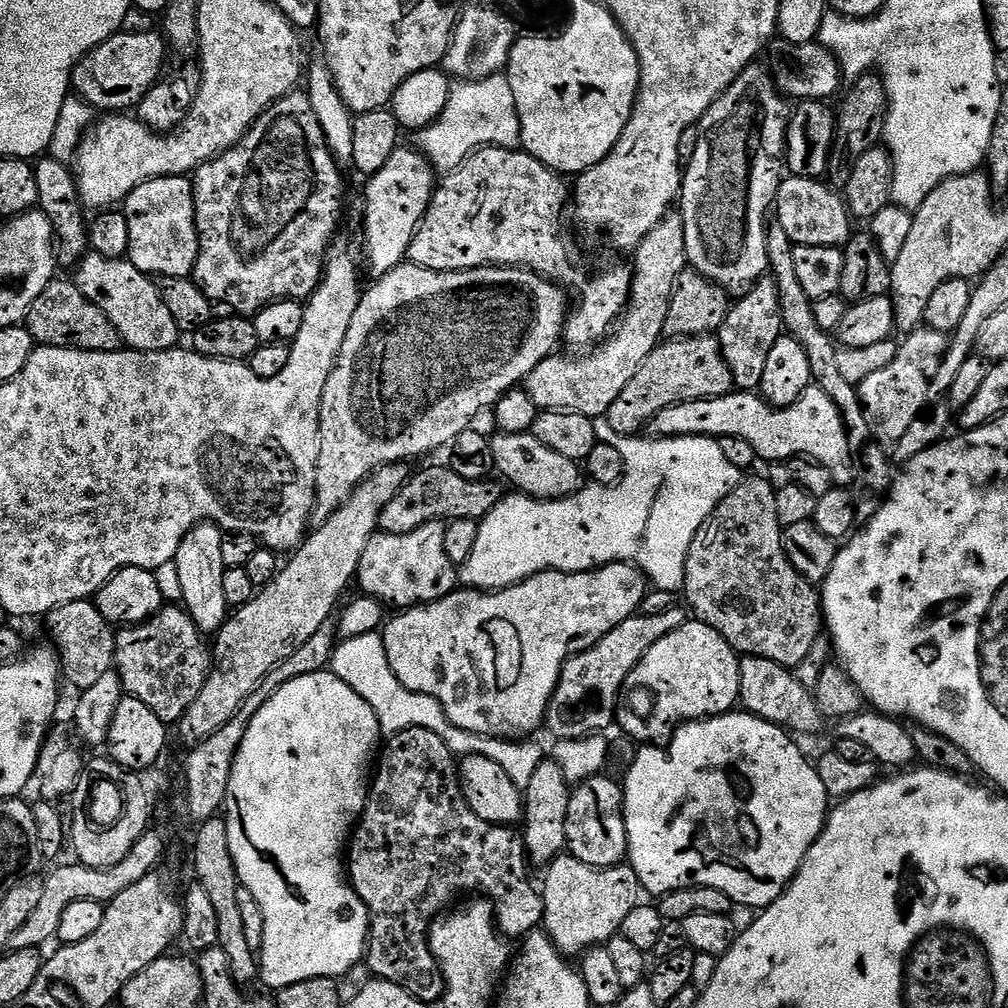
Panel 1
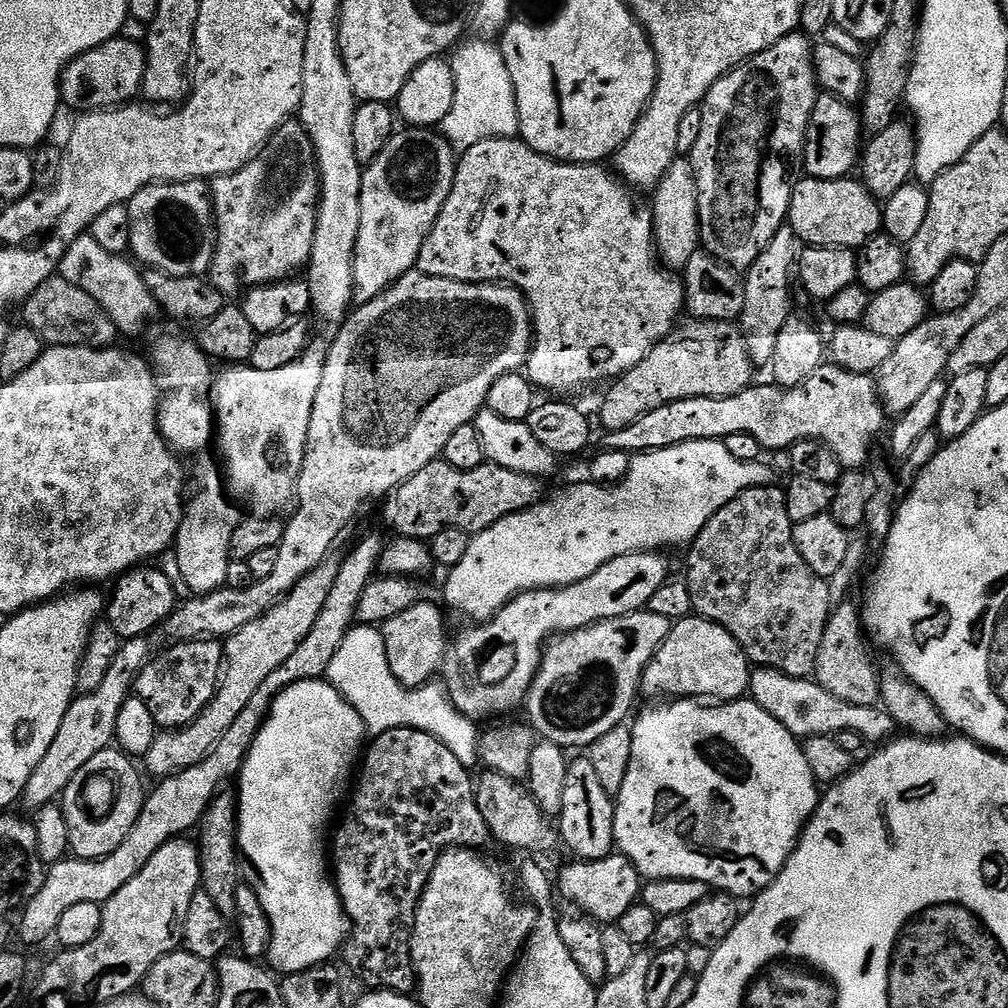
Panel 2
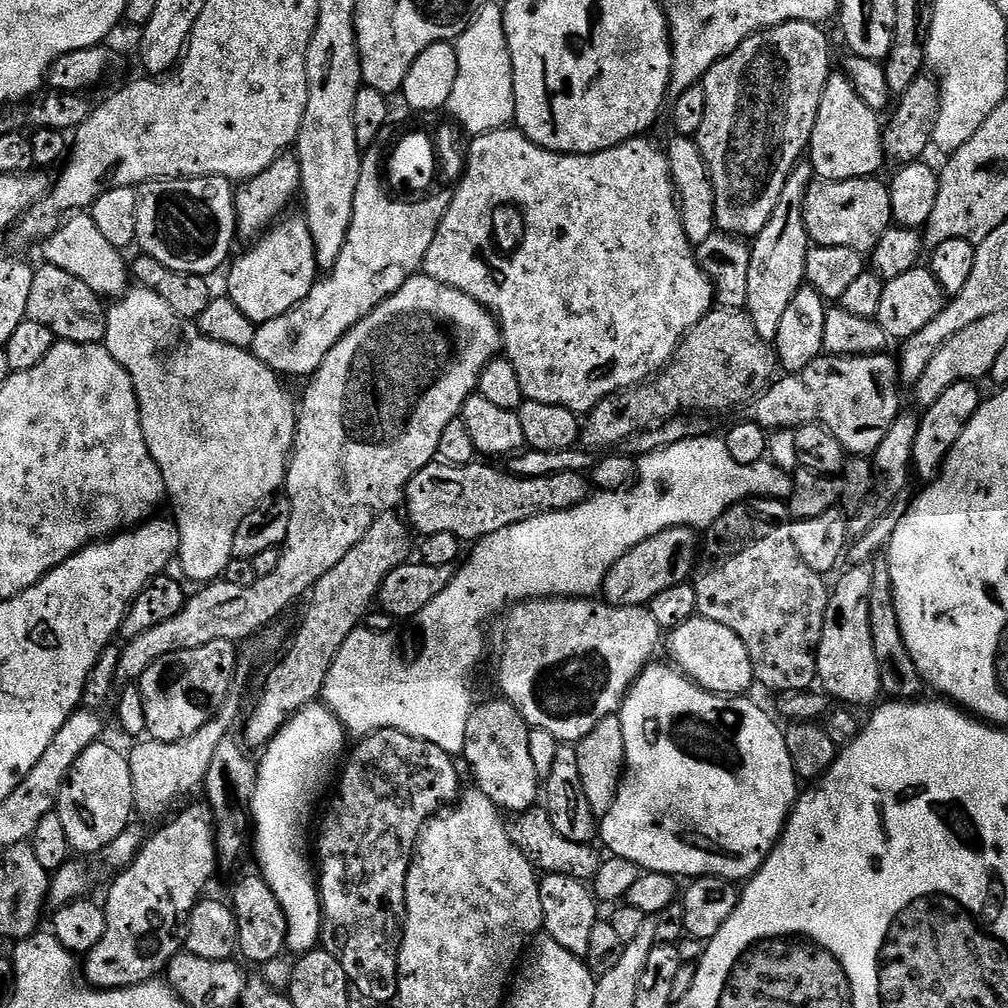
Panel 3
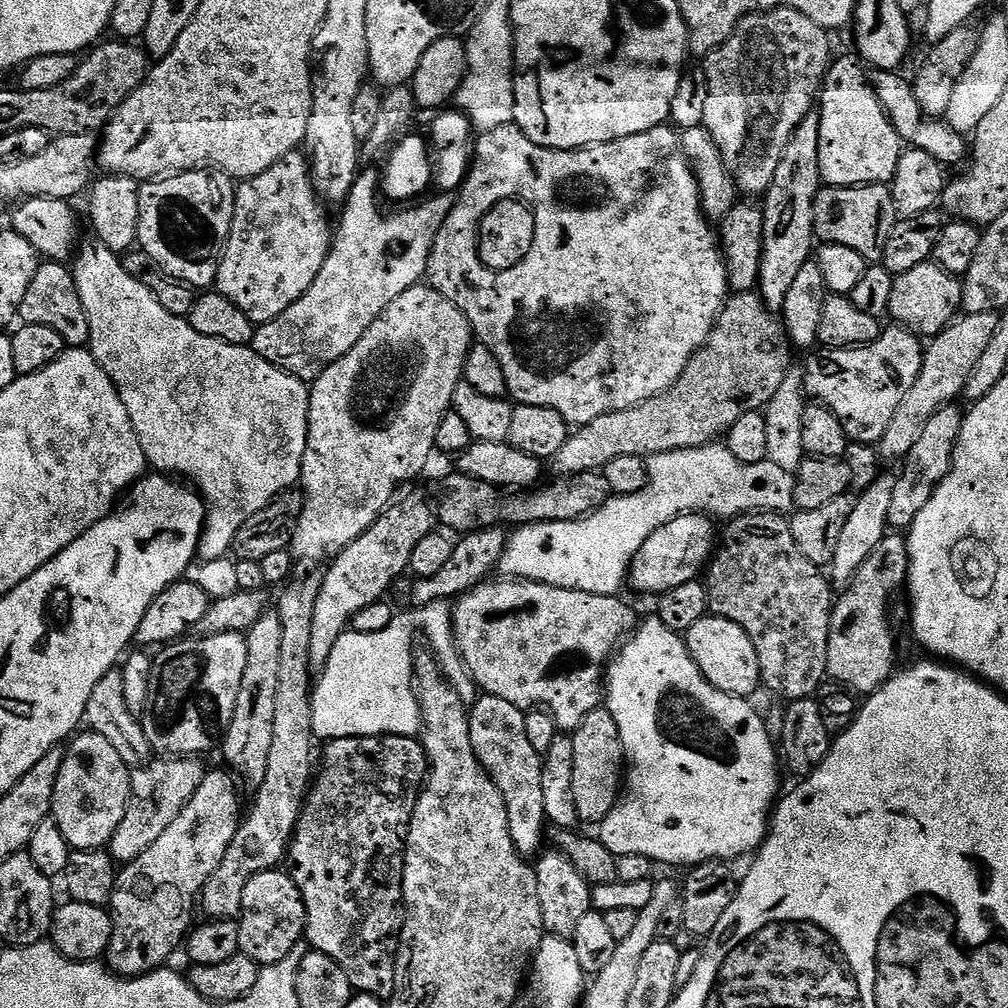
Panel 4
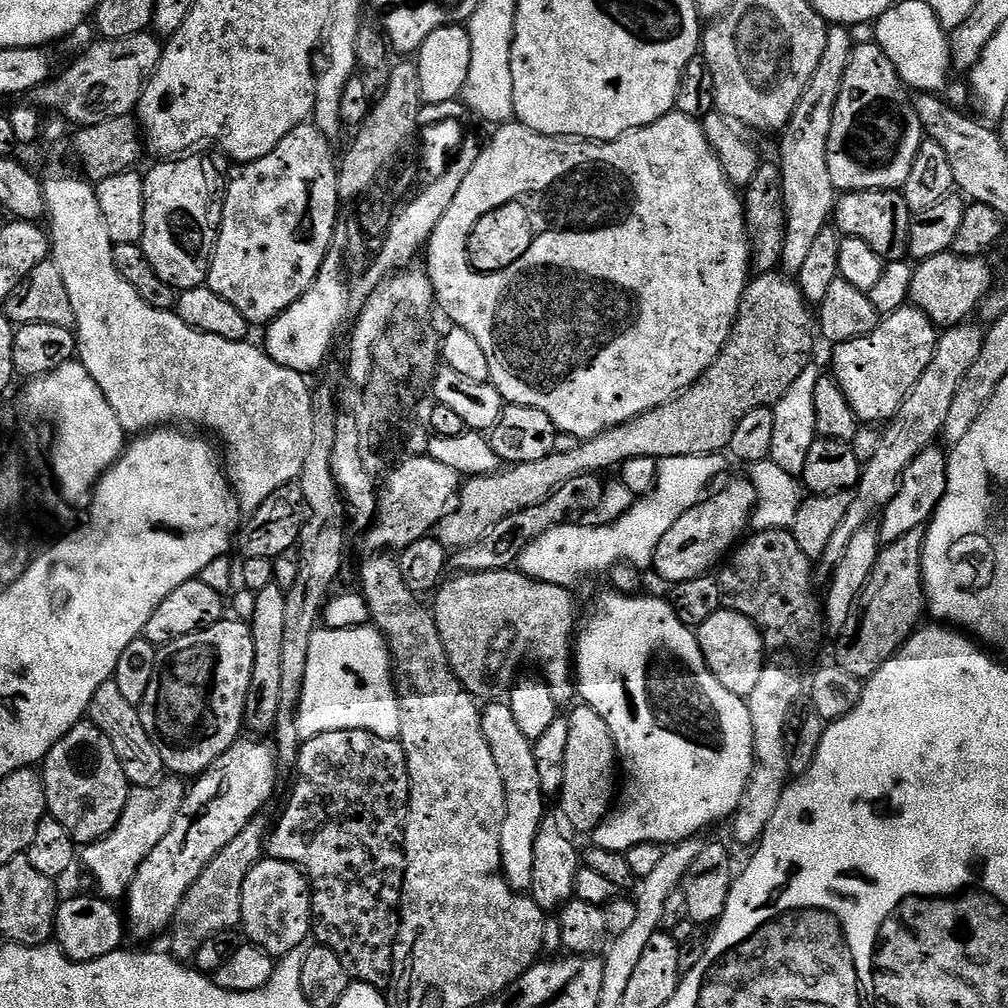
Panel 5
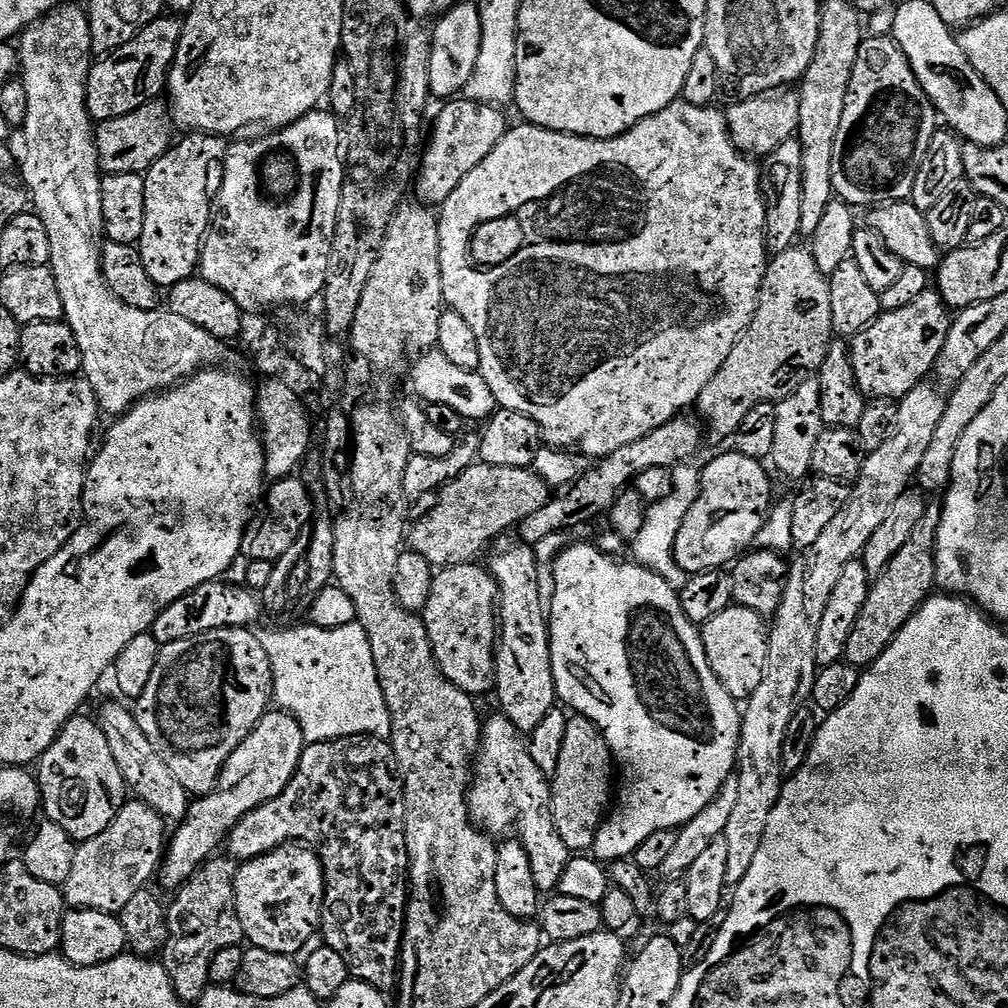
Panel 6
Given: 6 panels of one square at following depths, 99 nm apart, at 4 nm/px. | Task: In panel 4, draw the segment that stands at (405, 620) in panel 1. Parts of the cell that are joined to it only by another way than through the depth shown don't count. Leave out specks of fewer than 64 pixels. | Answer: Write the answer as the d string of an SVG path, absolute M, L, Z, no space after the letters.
M688 512L654 530L632 560L627 575L630 584L640 592L659 594L674 590L674 586L682 586L682 582L697 579L705 571L718 544L718 528L716 532L712 524L715 524L713 517L703 512Z

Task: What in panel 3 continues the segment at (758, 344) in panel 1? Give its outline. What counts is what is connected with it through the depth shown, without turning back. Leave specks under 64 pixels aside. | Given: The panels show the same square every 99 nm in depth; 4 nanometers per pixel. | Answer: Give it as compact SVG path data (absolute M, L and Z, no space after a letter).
M811 163L797 164L790 178L786 178L786 186L782 189L782 198L770 216L770 222L751 241L750 247L750 294L748 295L748 316L754 322L754 330L766 341L775 341L778 326L790 307L790 298L805 287L806 258L810 241L806 222L804 221L804 203L808 187L812 185L814 173Z

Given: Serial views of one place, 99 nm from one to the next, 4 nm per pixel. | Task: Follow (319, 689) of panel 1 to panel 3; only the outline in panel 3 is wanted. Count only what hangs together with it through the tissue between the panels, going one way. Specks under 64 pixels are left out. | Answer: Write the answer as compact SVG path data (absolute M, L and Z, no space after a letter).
M320 702L307 704L301 712L296 712L288 720L286 726L280 728L278 735L268 743L267 748L263 749L261 756L264 757L259 757L258 760L259 774L252 803L251 822L254 836L256 832L256 860L260 863L259 875L263 876L264 881L274 890L278 902L282 902L288 922L287 951L289 953L311 952L321 943L322 909L318 876L314 871L313 861L312 864L308 861L308 836L304 831L312 820L312 807L315 806L316 799L323 794L332 771L334 776L345 755L344 736L346 737L344 723L330 709Z

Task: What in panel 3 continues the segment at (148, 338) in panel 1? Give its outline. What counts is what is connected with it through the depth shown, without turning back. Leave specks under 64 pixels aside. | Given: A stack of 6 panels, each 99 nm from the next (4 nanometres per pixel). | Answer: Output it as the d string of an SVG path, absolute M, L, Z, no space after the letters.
M90 214L69 215L60 229L43 241L42 248L43 263L58 266L58 270L66 270L66 274L74 274L74 278L82 278L82 282L102 298L119 298L130 287L130 264L127 259L124 261L125 253L106 242Z

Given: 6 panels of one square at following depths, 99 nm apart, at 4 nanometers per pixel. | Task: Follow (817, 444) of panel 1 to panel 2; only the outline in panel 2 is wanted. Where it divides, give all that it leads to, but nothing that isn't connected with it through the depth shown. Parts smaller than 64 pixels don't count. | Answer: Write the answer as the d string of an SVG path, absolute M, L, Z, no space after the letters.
M831 362L821 364L814 374L810 374L798 386L782 388L775 383L757 383L742 394L734 394L730 398L686 398L678 402L670 402L666 406L658 406L658 410L650 410L650 414L642 414L638 422L626 426L626 430L604 432L603 447L607 450L622 450L629 454L653 452L670 446L678 446L691 440L723 440L730 434L750 434L761 446L761 449L787 450L803 440L821 440L834 452L841 469L860 470L869 463L873 451L872 439L884 428L886 413L880 403L878 384L871 375L863 376L847 372Z

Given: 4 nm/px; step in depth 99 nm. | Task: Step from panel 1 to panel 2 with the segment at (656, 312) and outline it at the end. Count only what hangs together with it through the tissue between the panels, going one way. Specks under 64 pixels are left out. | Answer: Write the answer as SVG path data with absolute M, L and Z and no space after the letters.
M676 159L670 166L670 170L666 170L660 183L656 185L654 195L656 197L653 198L652 204L650 203L650 211L652 227L656 233L656 251L659 259L669 269L683 270L687 268L690 258L694 258L694 254L701 251L702 248L700 215L698 214L698 186L691 159Z

